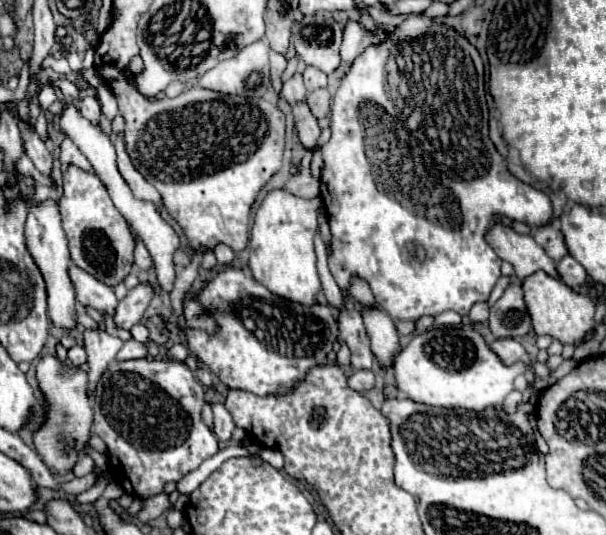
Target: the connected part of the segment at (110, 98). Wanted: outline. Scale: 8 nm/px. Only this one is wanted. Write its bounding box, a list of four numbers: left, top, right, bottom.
[96,84,119,121]

